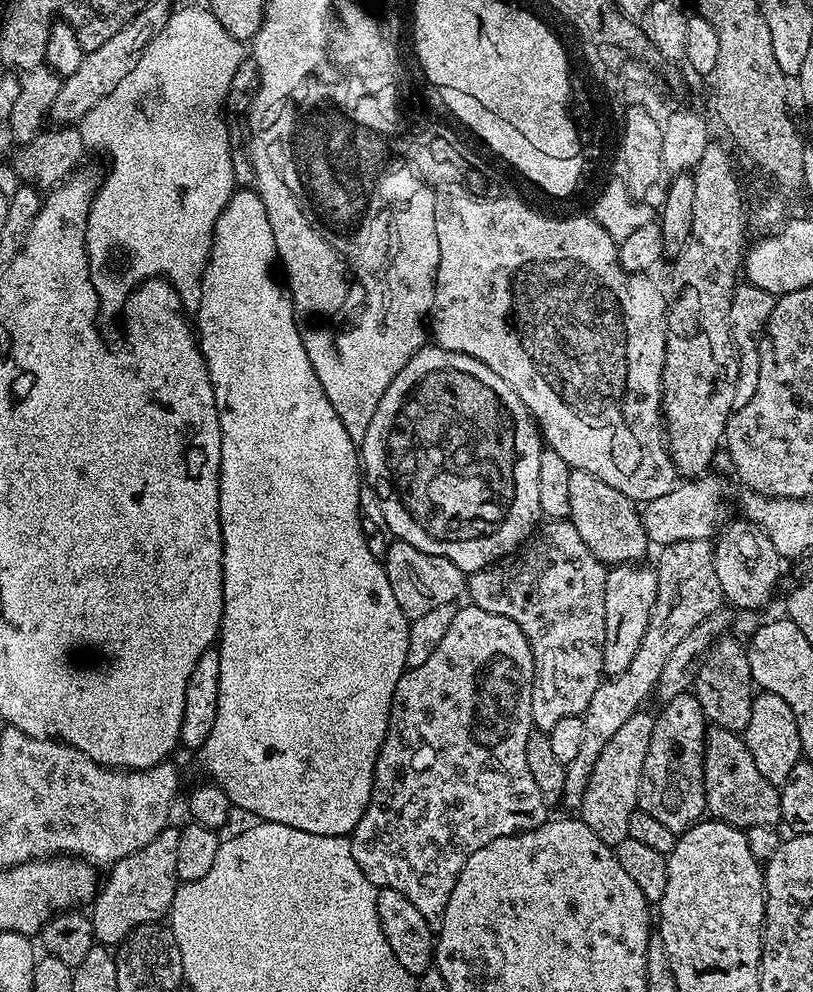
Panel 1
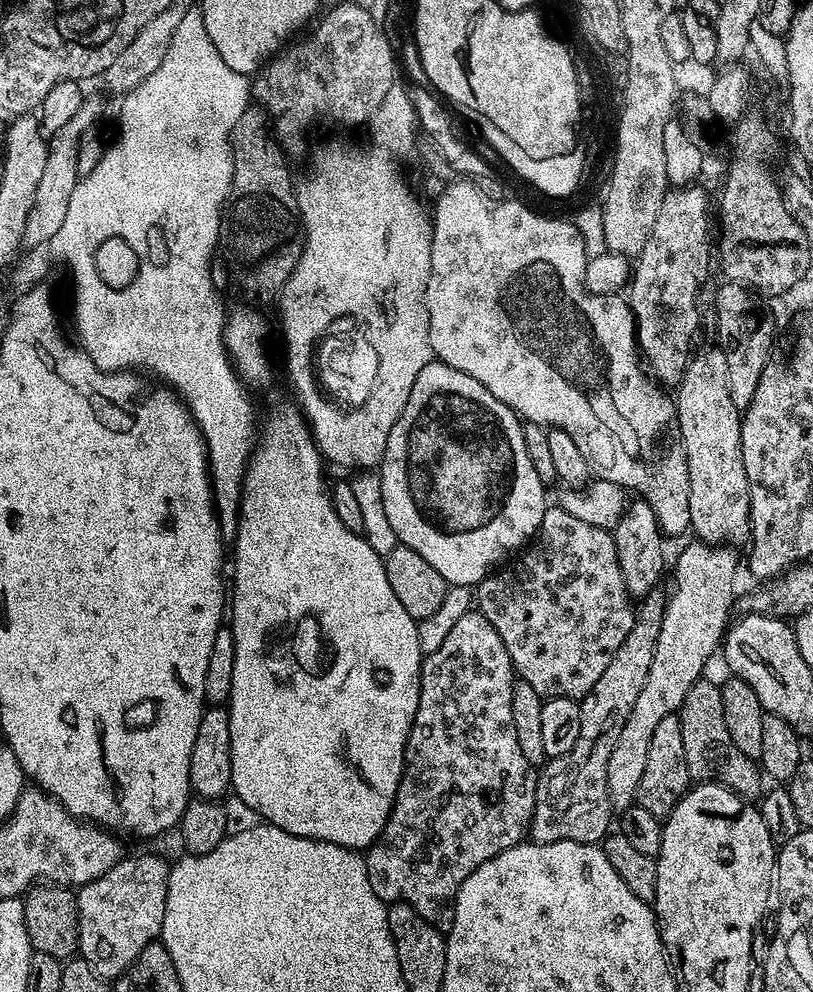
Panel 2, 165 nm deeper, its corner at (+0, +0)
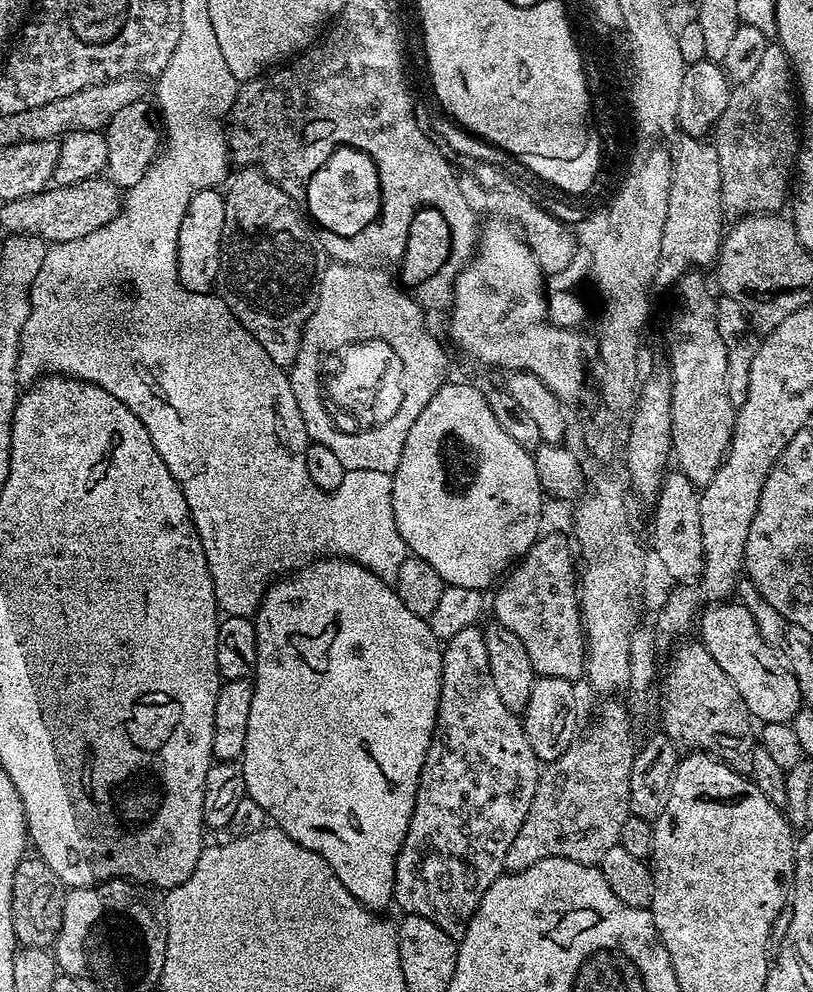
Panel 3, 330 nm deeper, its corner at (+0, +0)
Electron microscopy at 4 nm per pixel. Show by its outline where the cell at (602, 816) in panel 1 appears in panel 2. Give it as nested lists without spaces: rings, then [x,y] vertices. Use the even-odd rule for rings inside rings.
[[[691,542],[692,544],[688,544],[684,549],[680,552],[680,557],[676,560],[676,589],[673,590],[672,596],[667,597],[665,606],[664,606],[664,617],[662,618],[662,630],[658,630],[658,642],[654,646],[654,662],[650,662],[650,674],[646,674],[646,686],[642,686],[641,692],[638,694],[638,699],[634,701],[634,710],[630,710],[630,718],[626,718],[626,726],[622,726],[622,734],[618,734],[618,742],[614,742],[614,751],[610,754],[610,762],[606,766],[606,786],[608,787],[608,800],[612,803],[613,809],[623,810],[625,808],[631,808],[633,804],[636,803],[636,791],[638,790],[638,782],[642,782],[642,770],[646,770],[646,754],[650,754],[650,738],[654,738],[654,729],[658,727],[658,722],[662,722],[662,718],[666,718],[667,716],[675,716],[679,713],[679,710],[682,705],[684,705],[684,699],[686,698],[686,694],[690,690],[690,686],[694,686],[697,680],[701,679],[705,675],[704,672],[704,663],[707,662],[708,659],[711,658],[712,655],[717,655],[718,649],[721,647],[722,641],[726,635],[726,629],[729,627],[730,619],[728,620],[728,615],[733,615],[734,612],[734,597],[737,595],[738,589],[736,589],[736,556],[729,547],[726,546],[713,546],[711,544],[706,544],[703,542]]]

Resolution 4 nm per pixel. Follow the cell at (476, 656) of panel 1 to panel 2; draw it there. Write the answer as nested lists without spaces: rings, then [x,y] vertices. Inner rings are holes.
[[[478,610],[462,614],[462,618],[458,618],[458,623],[450,629],[446,642],[442,642],[442,646],[438,646],[438,650],[427,653],[421,659],[418,710],[412,719],[412,729],[406,742],[404,773],[398,782],[390,818],[386,822],[382,834],[378,834],[378,838],[366,849],[364,856],[366,874],[370,878],[370,886],[374,886],[374,894],[378,894],[378,898],[382,898],[386,902],[403,902],[414,906],[414,910],[418,910],[418,914],[422,914],[422,918],[426,918],[426,922],[430,922],[437,930],[445,934],[452,925],[456,895],[462,882],[466,882],[466,878],[470,878],[470,874],[474,874],[474,870],[478,870],[478,866],[482,866],[482,862],[494,858],[502,850],[513,848],[515,844],[521,843],[529,831],[532,811],[536,809],[538,776],[534,771],[534,765],[526,762],[525,756],[522,755],[522,750],[518,746],[518,734],[514,734],[514,714],[510,714],[513,683],[512,659],[502,638],[498,638],[498,630],[494,630],[494,626],[490,626],[488,619]]]

